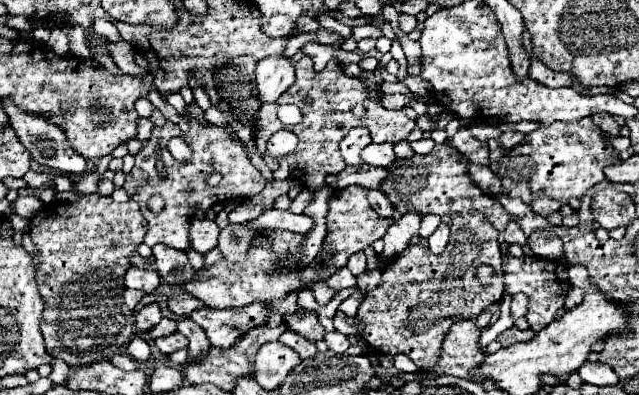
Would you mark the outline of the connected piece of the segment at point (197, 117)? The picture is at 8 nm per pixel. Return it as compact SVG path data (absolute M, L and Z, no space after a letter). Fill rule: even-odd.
M189 104L187 106L187 122L191 126L191 130L187 134L183 134L181 138L189 144L189 148L193 150L193 156L189 162L179 162L175 160L167 146L167 140L171 140L175 134L175 124L171 120L165 122L165 126L155 126L151 132L151 138L143 142L143 148L139 150L139 154L135 156L135 166L131 168L131 172L125 178L125 192L131 196L131 200L139 202L141 212L149 224L149 232L145 234L145 244L147 246L155 246L155 244L167 244L171 248L177 250L185 250L189 248L189 224L191 224L191 216L195 208L201 208L203 212L209 210L215 204L225 204L225 200L231 198L245 198L245 196L255 196L265 188L265 180L259 174L259 170L251 164L249 154L245 150L245 144L235 138L235 132L229 132L227 128L219 128L215 124L209 124L205 118L205 112L201 108L197 108L197 104ZM161 146L161 160L165 164L165 174L159 174L159 170L155 168L155 148ZM219 172L223 176L221 184L217 186L209 186L207 178L211 174ZM143 178L149 178L149 184L141 186L139 182ZM151 196L161 196L165 200L165 208L155 214L147 208L147 200Z

